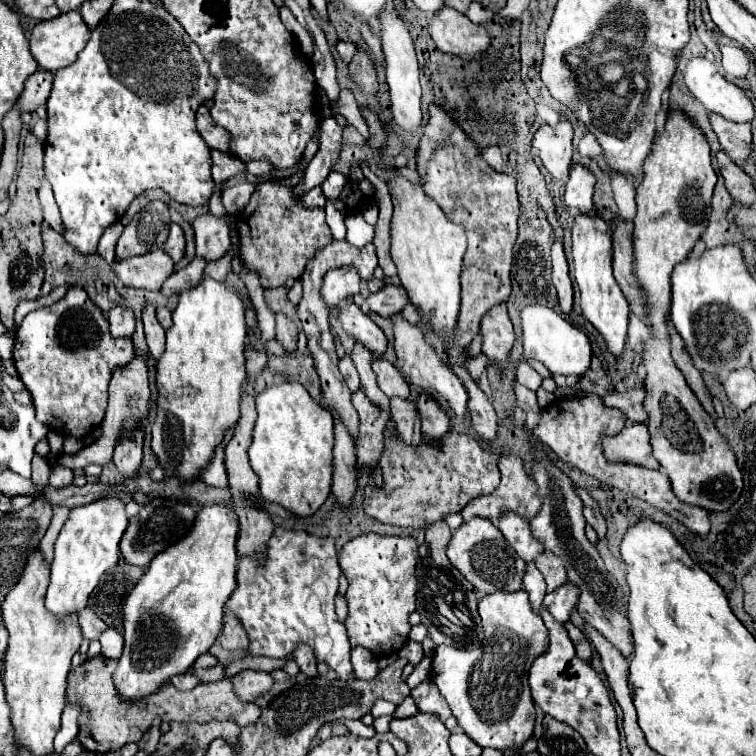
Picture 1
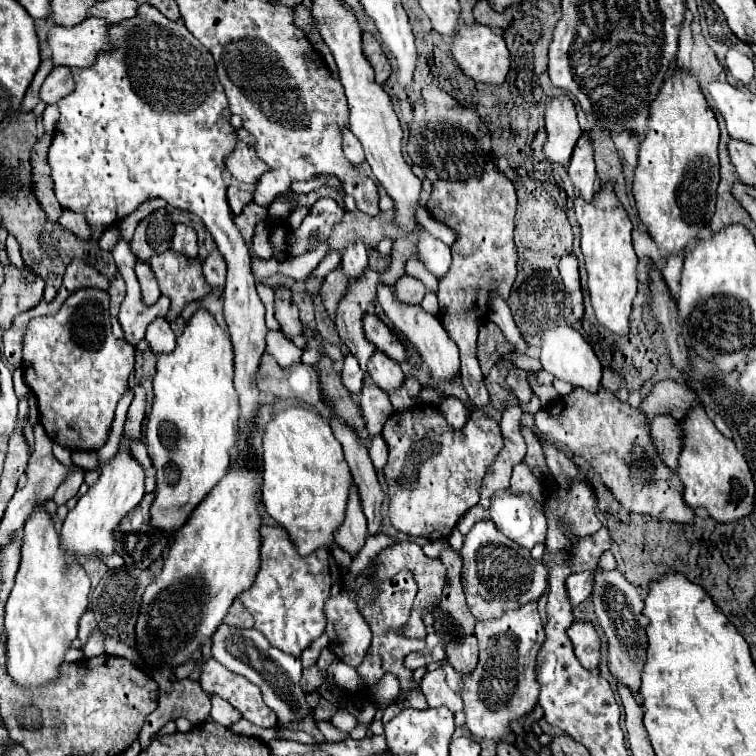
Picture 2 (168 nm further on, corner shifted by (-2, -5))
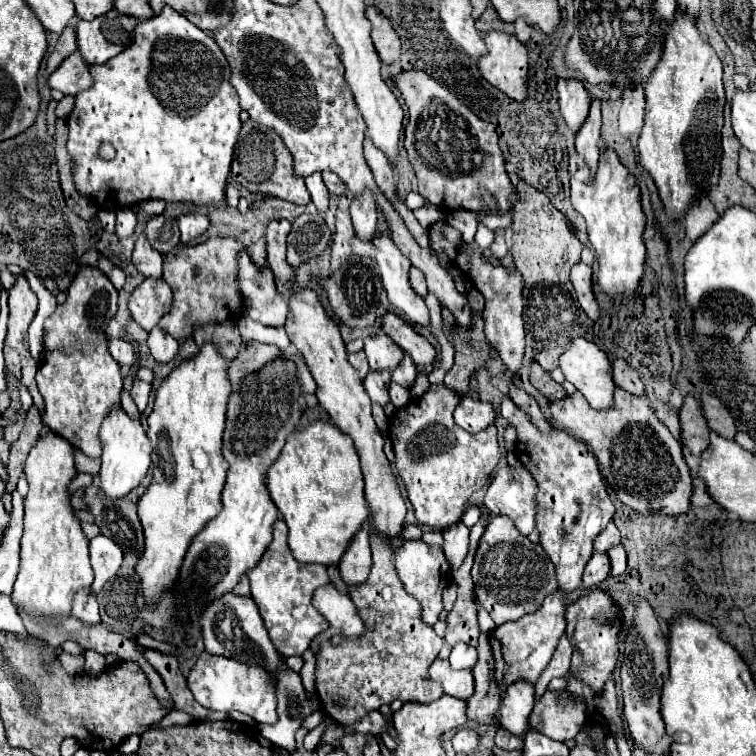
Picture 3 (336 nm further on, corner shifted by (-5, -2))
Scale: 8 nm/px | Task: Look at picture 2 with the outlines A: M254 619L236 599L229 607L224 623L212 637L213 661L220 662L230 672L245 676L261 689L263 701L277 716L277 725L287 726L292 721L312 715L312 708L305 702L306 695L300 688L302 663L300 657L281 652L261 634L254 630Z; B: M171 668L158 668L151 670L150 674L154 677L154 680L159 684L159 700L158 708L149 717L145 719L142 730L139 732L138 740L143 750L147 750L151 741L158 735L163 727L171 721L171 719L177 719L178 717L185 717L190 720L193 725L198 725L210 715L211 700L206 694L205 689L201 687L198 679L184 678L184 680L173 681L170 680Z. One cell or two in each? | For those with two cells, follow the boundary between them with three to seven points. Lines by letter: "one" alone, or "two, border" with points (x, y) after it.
A: two, border (224, 624), (239, 628), (252, 627)
B: one

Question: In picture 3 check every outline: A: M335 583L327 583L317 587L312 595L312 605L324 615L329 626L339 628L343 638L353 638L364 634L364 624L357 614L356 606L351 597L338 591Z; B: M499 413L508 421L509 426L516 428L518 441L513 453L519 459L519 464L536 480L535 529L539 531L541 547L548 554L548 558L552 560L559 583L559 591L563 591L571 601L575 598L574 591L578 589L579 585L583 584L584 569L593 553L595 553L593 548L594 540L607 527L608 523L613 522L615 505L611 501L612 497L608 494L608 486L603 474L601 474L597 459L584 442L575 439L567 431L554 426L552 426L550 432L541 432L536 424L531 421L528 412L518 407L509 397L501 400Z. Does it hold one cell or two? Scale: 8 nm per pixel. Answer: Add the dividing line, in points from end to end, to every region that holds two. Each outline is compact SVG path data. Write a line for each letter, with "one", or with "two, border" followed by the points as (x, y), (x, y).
A: one
B: one

